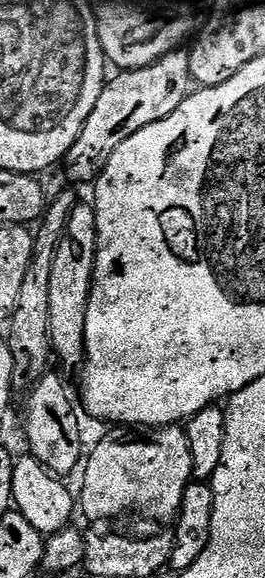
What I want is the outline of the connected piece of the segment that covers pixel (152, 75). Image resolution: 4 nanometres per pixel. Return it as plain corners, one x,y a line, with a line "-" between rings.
186,48
167,54
153,66
124,70
115,75
102,87
100,100
96,100
96,108
92,108
92,116
88,116
80,136
64,159
66,174
74,182
93,183
126,140
153,122
172,116
172,112
176,112
176,108
180,108
192,93
190,52

